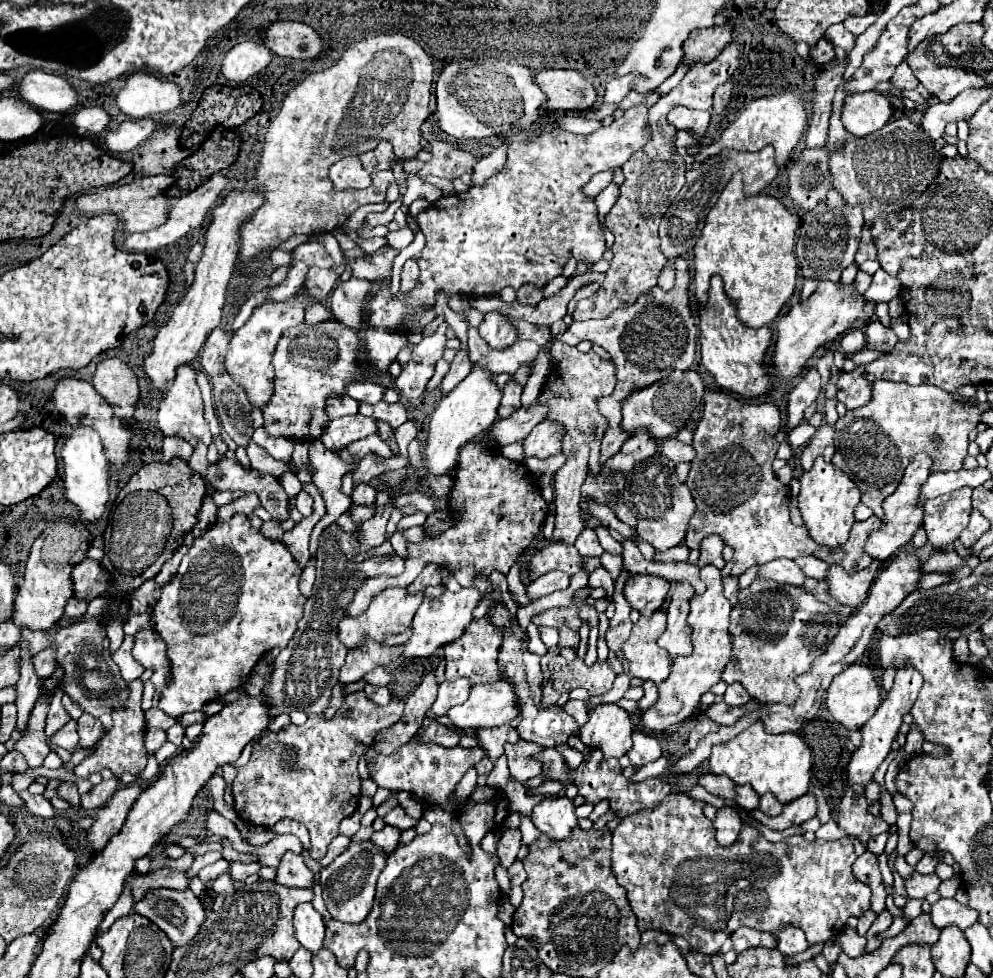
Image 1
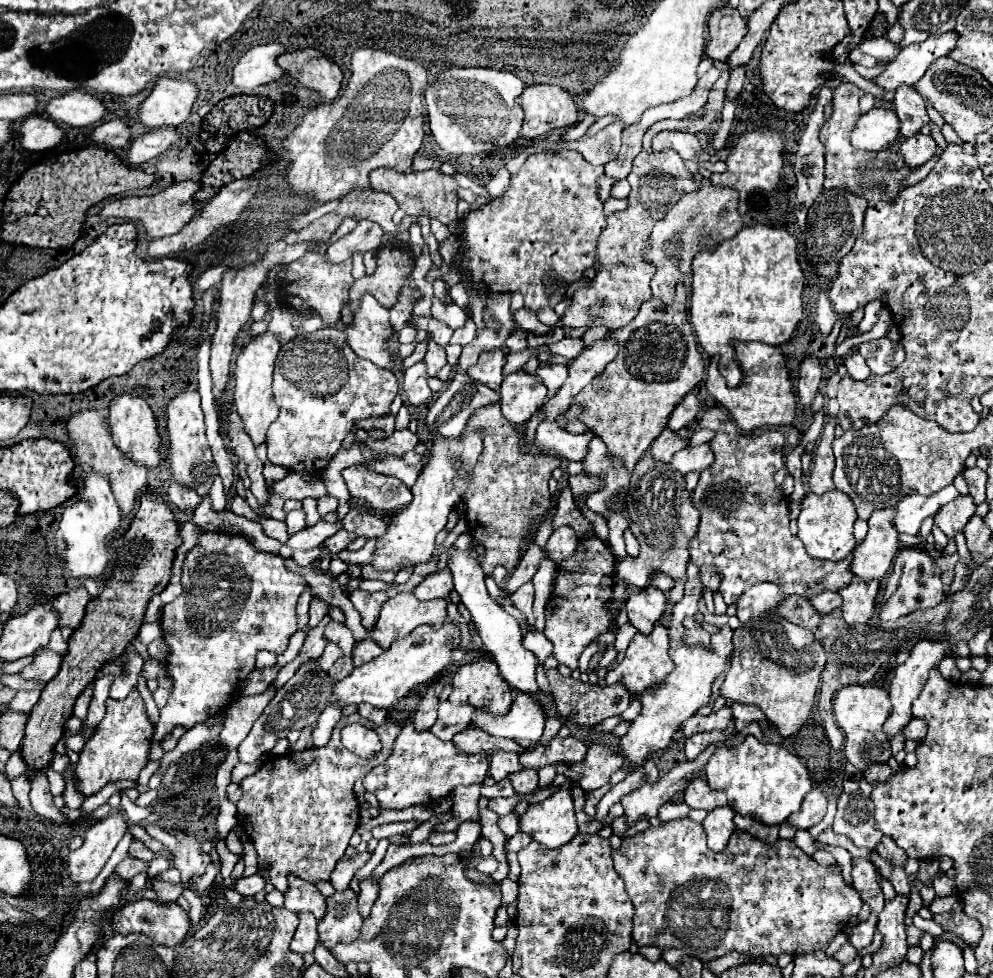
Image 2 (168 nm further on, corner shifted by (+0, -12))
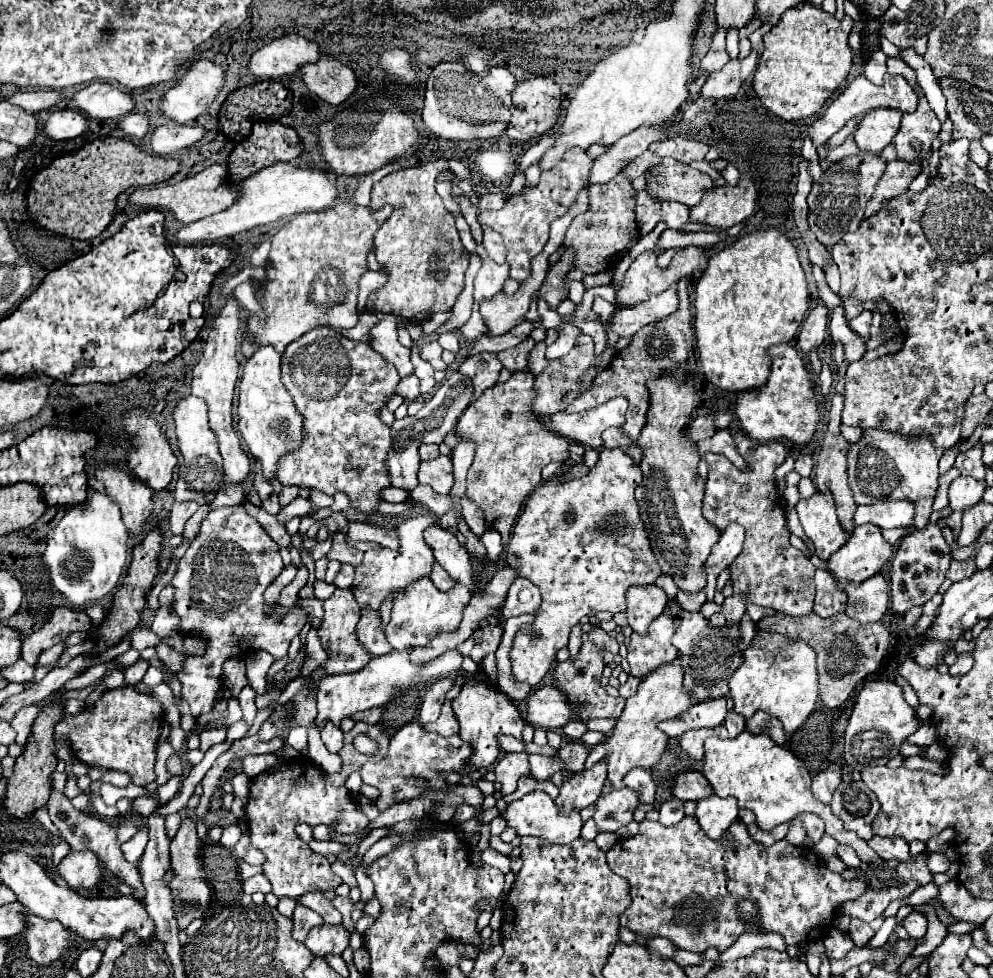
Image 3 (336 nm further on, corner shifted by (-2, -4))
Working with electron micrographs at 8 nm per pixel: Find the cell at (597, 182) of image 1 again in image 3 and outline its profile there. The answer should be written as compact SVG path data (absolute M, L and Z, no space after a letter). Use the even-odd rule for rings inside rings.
M710 50L710 52L702 58L700 70L708 70L708 72L714 72L714 68L720 70L728 60L730 60L730 56L728 56L726 50Z

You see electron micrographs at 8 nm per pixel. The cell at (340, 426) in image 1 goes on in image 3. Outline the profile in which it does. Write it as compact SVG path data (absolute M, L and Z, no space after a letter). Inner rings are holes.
M440 456L436 460L420 462L418 470L418 482L432 486L438 494L448 494L454 484L454 466L452 460L446 456Z

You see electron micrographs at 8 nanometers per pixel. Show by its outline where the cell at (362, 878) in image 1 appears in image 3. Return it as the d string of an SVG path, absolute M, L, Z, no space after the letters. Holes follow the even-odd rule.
M324 924L320 928L310 930L308 938L304 940L304 946L314 956L328 956L328 954L340 956L348 946L348 940L350 940L350 934L344 930L344 926Z

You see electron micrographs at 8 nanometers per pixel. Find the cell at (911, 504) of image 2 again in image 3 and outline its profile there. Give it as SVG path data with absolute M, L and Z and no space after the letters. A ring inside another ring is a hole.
M877 500L876 503L858 506L854 514L854 522L874 524L881 529L908 528L912 526L914 506L906 500Z

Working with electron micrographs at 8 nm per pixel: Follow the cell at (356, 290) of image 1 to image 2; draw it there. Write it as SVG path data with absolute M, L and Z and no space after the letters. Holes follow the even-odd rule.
M364 294L360 298L360 306L354 314L352 324L346 326L348 346L366 360L374 364L394 370L388 350L388 338L392 334L388 310L374 300L374 296Z

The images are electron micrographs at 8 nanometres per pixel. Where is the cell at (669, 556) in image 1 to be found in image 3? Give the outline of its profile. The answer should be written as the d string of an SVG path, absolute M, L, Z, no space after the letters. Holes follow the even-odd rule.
M730 524L726 526L726 530L722 532L718 544L712 548L708 562L704 566L706 576L708 576L708 584L704 588L708 600L714 598L716 592L716 578L722 570L726 570L734 558L742 552L742 542L744 542L744 528L740 524Z

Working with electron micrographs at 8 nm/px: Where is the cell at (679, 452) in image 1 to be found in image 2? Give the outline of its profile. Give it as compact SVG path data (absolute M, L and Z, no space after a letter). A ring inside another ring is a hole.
M708 444L696 446L696 448L682 448L672 456L672 466L680 472L680 474L688 474L692 470L702 472L704 468L708 468L714 462L714 454L710 450Z

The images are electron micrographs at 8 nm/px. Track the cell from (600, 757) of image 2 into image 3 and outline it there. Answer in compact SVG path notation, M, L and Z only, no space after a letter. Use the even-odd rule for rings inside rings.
M598 762L590 770L582 770L568 776L570 780L562 784L560 796L554 802L558 804L558 808L562 808L562 812L572 812L574 808L582 810L592 806L602 794L606 782L606 764Z

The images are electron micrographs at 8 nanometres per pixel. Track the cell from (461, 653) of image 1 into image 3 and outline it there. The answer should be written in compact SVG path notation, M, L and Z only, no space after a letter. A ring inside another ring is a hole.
M468 680L460 690L460 696L452 702L452 708L454 708L454 714L456 714L458 724L460 724L458 736L474 748L474 756L470 756L468 768L474 768L474 770L490 768L498 760L498 756L500 756L498 736L500 734L510 734L516 740L522 740L522 730L524 730L524 724L526 724L524 716L510 702L508 696L504 696L502 692L490 690L488 682Z

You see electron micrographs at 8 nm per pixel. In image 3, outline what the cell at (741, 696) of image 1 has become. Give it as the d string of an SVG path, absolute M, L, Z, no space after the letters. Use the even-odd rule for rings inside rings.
M756 712L750 720L746 720L746 728L752 734L768 734L778 746L786 744L786 734L782 730L782 724L766 712Z

